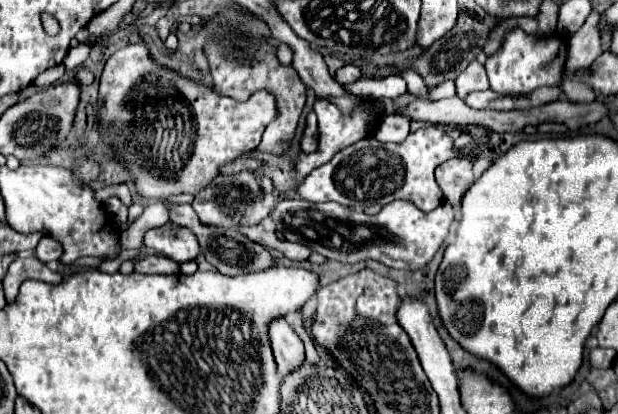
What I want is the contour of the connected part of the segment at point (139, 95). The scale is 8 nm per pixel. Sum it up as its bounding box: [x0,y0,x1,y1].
[99,44,279,200]

